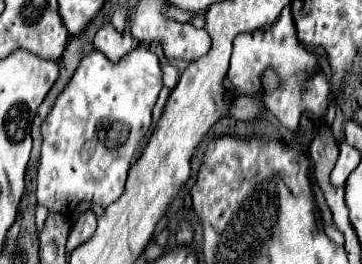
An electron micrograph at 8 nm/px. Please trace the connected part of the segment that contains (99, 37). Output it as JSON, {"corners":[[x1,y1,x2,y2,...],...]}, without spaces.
{"corners":[[105,23,97,35,95,35,95,49,103,51,109,59,119,61,123,55,127,55,131,51,133,45,133,37,127,31,117,31,111,23]]}

